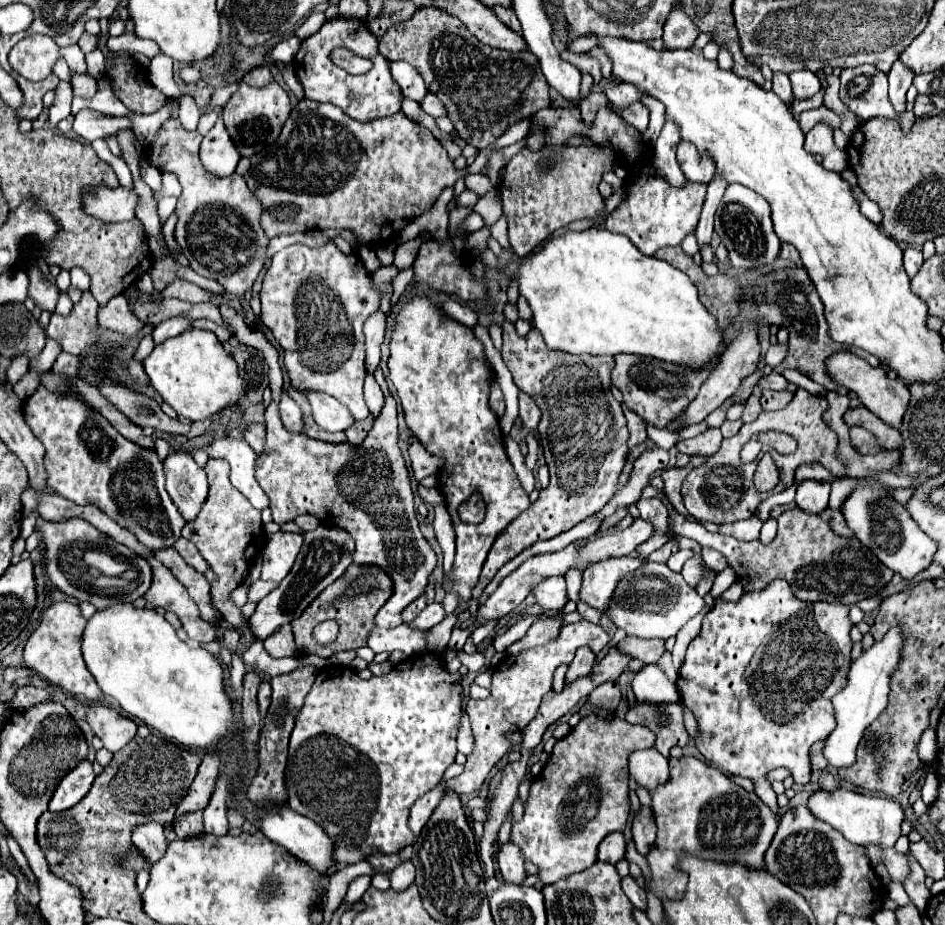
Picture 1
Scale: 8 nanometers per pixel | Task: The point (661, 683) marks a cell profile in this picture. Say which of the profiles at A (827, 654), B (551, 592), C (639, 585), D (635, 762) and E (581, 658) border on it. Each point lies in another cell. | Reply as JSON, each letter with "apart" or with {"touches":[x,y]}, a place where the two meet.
{"A":{"touches":[677,691]},"B":"apart","C":"apart","D":"apart","E":"apart"}

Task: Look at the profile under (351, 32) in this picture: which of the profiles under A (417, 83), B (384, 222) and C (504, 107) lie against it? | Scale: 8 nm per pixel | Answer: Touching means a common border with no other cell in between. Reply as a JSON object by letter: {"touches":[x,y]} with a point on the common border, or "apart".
{"A":{"touches":[395,80]},"B":{"touches":[348,114]},"C":{"touches":[380,53]}}

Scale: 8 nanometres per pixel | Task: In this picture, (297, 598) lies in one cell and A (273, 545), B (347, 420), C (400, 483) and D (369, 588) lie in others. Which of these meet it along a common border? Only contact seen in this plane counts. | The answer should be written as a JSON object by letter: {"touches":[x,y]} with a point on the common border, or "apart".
{"A":{"touches":[295,558]},"B":"apart","C":{"touches":[346,532]},"D":{"touches":[320,593]}}

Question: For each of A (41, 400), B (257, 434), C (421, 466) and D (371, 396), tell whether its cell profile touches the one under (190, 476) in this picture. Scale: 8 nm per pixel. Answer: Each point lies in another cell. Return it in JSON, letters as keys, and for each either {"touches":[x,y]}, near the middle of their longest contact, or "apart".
{"A":{"touches":[170,495]},"B":"apart","C":"apart","D":"apart"}

